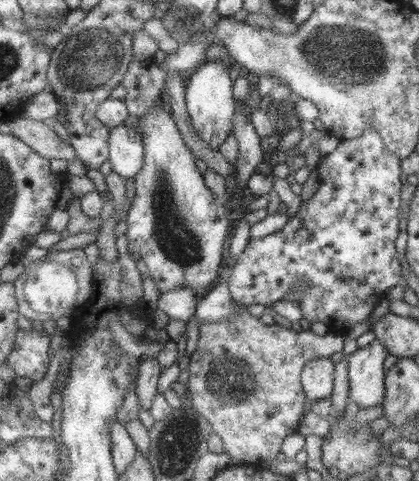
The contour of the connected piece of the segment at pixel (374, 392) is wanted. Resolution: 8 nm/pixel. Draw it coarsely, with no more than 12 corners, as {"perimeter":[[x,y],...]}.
{"perimeter":[[375,337],[348,356],[351,405],[377,406],[384,397],[383,361]]}

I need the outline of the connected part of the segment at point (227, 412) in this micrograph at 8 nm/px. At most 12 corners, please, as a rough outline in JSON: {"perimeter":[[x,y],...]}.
{"perimeter":[[202,323],[195,412],[231,465],[278,458],[298,430],[305,362],[344,336]]}

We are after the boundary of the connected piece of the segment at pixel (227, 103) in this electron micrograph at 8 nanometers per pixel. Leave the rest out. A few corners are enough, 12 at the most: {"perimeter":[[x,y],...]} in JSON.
{"perimeter":[[223,61],[185,86],[189,124],[211,150],[232,134],[235,106]]}

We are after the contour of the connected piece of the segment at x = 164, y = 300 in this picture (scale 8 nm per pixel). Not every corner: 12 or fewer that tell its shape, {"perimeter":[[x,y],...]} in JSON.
{"perimeter":[[187,286],[160,293],[157,308],[187,323],[199,297]]}

